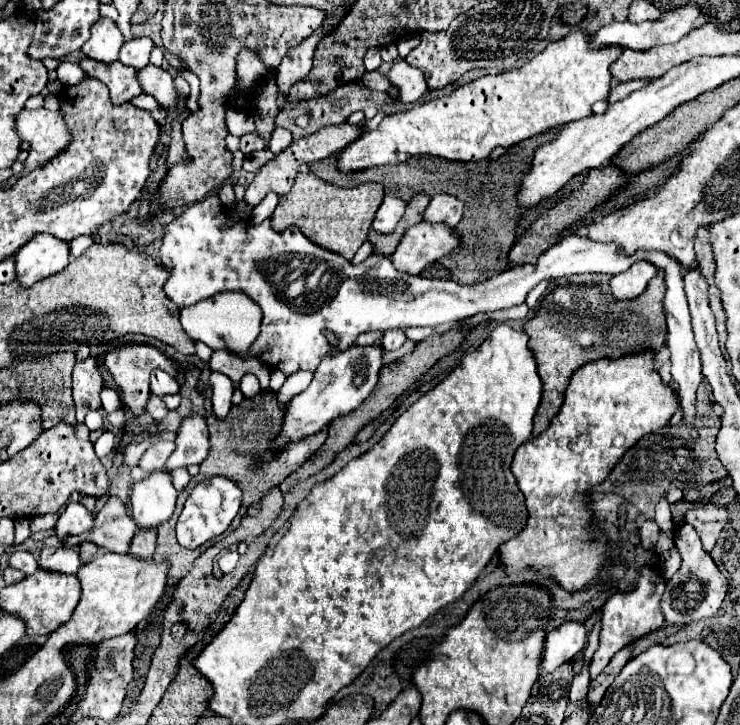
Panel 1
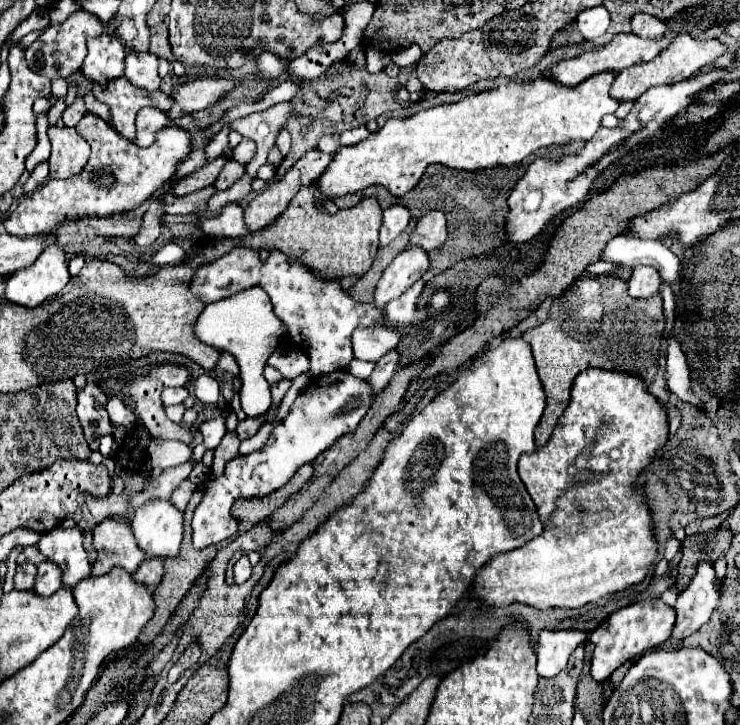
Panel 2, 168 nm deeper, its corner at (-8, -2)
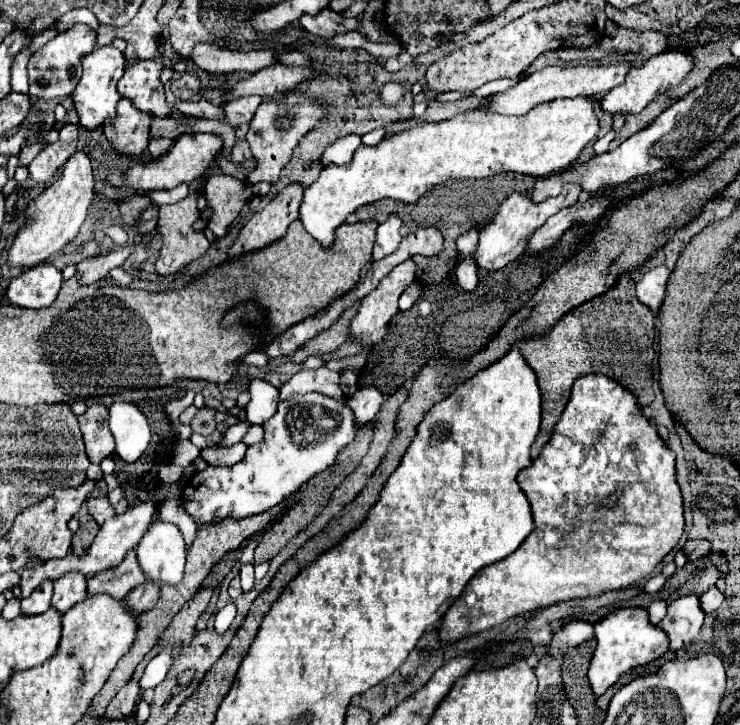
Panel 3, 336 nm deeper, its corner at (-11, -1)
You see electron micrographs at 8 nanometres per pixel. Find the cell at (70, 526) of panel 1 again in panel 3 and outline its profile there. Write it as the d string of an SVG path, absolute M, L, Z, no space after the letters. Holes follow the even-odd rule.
M69 571L63 577L59 577L59 581L55 581L55 595L51 605L55 609L59 609L61 613L69 611L75 603L85 601L87 595L87 577L83 577L83 573L79 571Z

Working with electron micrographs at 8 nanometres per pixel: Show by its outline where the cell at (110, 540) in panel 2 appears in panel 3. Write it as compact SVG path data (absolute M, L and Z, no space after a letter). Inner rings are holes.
M131 549L131 553L127 553L127 557L119 563L119 567L107 569L107 573L99 573L91 577L87 581L87 591L89 595L109 593L115 599L123 599L133 587L141 585L143 581L145 581L143 571L139 569L135 551Z

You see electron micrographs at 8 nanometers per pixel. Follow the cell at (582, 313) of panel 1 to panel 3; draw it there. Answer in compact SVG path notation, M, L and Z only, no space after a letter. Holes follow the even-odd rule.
M623 273L609 291L565 313L547 333L519 341L517 347L535 369L543 397L541 431L531 447L531 457L539 457L543 445L549 441L555 423L561 419L561 413L569 403L571 387L581 375L603 373L629 389L637 397L639 405L649 405L655 399L651 387L651 363L655 359L653 339L655 313L637 301L633 279L629 273Z

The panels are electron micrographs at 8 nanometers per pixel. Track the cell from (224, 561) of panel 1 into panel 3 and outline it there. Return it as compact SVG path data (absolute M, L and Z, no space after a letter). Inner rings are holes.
M243 565L241 571L239 571L239 579L241 579L241 589L243 591L249 591L255 583L255 575L253 575L253 565Z

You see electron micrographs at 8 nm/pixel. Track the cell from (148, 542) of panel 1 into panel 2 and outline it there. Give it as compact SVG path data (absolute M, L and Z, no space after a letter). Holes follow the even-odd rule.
M146 558L132 578L138 584L144 584L148 588L156 588L160 584L160 580L162 580L162 574L164 574L164 570L162 570L160 558Z

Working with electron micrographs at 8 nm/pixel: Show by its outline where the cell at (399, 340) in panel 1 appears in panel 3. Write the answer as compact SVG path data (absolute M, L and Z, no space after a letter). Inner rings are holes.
M361 387L347 399L347 405L355 413L357 425L365 425L367 421L373 421L381 403L383 403L383 393L377 387Z

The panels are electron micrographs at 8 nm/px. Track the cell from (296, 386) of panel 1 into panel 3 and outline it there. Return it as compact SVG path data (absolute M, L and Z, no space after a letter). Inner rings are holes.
M237 443L231 447L209 447L201 451L201 457L209 465L235 465L245 455L245 445Z

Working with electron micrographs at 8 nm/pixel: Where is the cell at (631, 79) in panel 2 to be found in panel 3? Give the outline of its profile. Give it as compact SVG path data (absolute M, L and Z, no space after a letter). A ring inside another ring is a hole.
M665 51L659 53L651 59L647 59L643 65L633 67L627 73L627 79L623 81L623 85L617 85L615 89L611 89L603 99L601 99L601 107L609 113L639 113L649 101L653 101L657 95L665 93L667 89L679 85L689 71L693 69L693 57L685 51Z

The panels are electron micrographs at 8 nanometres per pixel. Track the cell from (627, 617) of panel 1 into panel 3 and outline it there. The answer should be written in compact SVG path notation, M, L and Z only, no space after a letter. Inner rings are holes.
M625 607L609 613L607 617L595 623L595 637L597 649L589 665L589 681L597 697L603 695L619 679L621 673L647 665L669 649L667 633L663 633L659 625L653 625L649 621L649 611L645 607Z

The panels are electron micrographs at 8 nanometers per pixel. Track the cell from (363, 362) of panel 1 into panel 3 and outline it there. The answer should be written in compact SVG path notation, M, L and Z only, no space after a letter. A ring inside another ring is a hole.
M323 393L293 395L279 403L277 413L263 423L263 429L263 441L251 445L239 463L231 467L207 467L187 481L183 501L197 525L221 521L225 517L251 517L275 507L315 473L327 469L335 461L339 449L355 439L357 431L355 415L347 401Z

